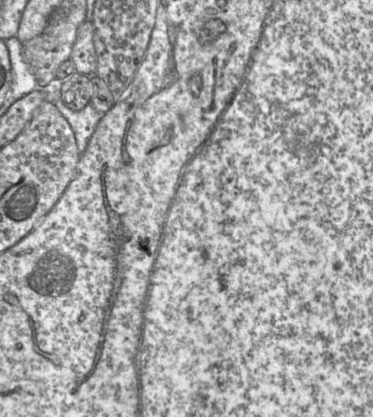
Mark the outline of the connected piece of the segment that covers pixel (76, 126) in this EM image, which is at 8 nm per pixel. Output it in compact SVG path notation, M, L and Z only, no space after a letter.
M55 87L43 90L46 90L46 100L52 102L69 122L75 135L77 149L82 154L103 113L99 112L91 102L80 111L71 110L63 103Z

